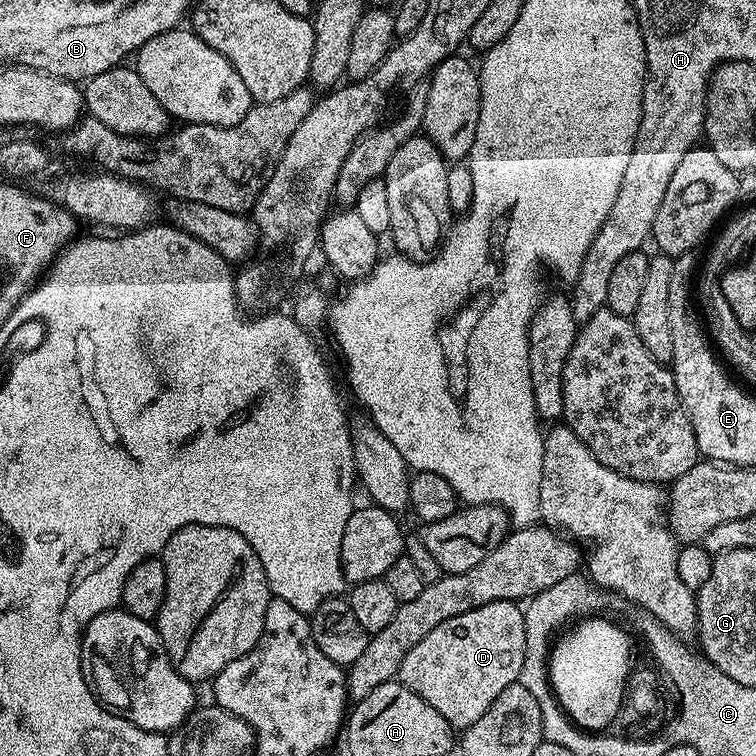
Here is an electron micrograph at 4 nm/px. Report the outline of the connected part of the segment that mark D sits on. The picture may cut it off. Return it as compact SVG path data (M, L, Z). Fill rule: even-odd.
M511 600L494 601L488 605L478 606L468 613L458 614L458 618L450 618L442 622L442 626L434 626L406 658L402 658L399 681L414 690L418 698L430 702L442 718L452 725L453 729L463 730L474 726L490 706L494 706L494 698L506 690L506 686L517 683L522 670L522 658L526 654L526 622L524 608Z

